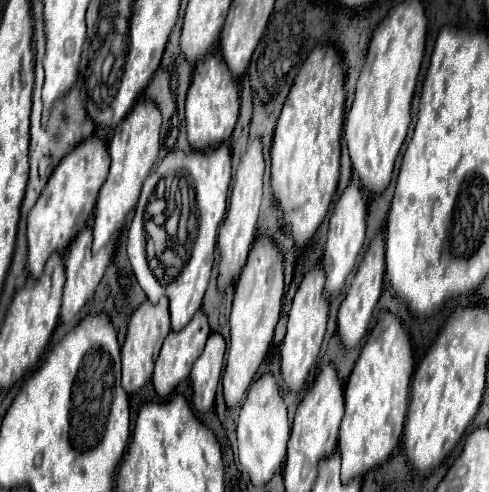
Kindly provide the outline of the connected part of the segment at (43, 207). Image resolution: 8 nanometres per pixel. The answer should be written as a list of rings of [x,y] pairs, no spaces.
[[[90,137],[70,151],[54,169],[48,185],[44,187],[36,207],[28,215],[28,271],[38,279],[52,253],[62,253],[70,241],[82,231],[84,223],[94,211],[98,191],[108,177],[108,149],[98,137]]]

